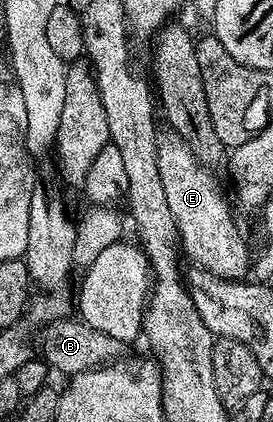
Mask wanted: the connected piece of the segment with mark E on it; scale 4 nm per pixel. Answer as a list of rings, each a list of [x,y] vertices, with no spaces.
[[[164,128],[156,136],[156,152],[158,160],[158,176],[162,176],[162,188],[166,192],[166,205],[170,207],[170,216],[174,216],[176,234],[180,237],[182,252],[188,256],[189,263],[193,267],[200,267],[214,276],[244,280],[250,274],[250,254],[247,254],[248,246],[236,227],[236,218],[220,191],[220,182],[211,174],[205,163],[199,162],[190,152],[190,148],[171,128]]]

